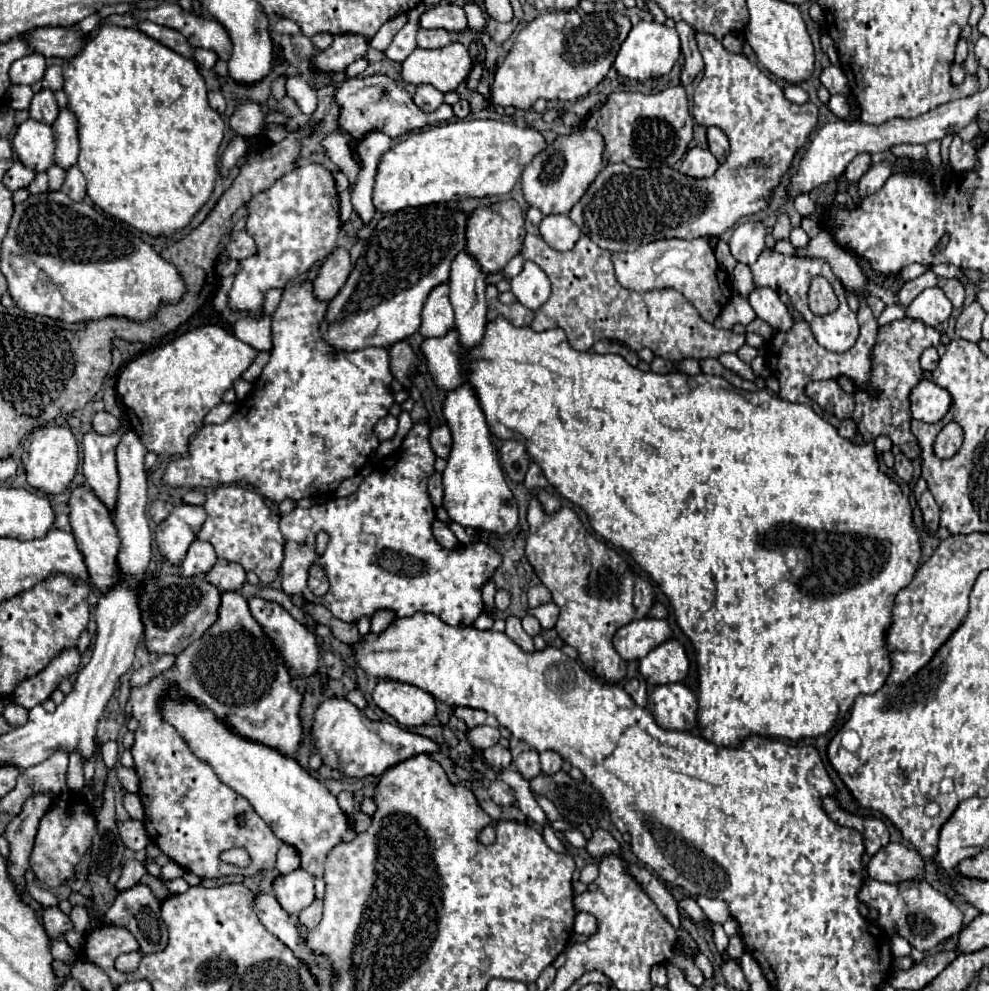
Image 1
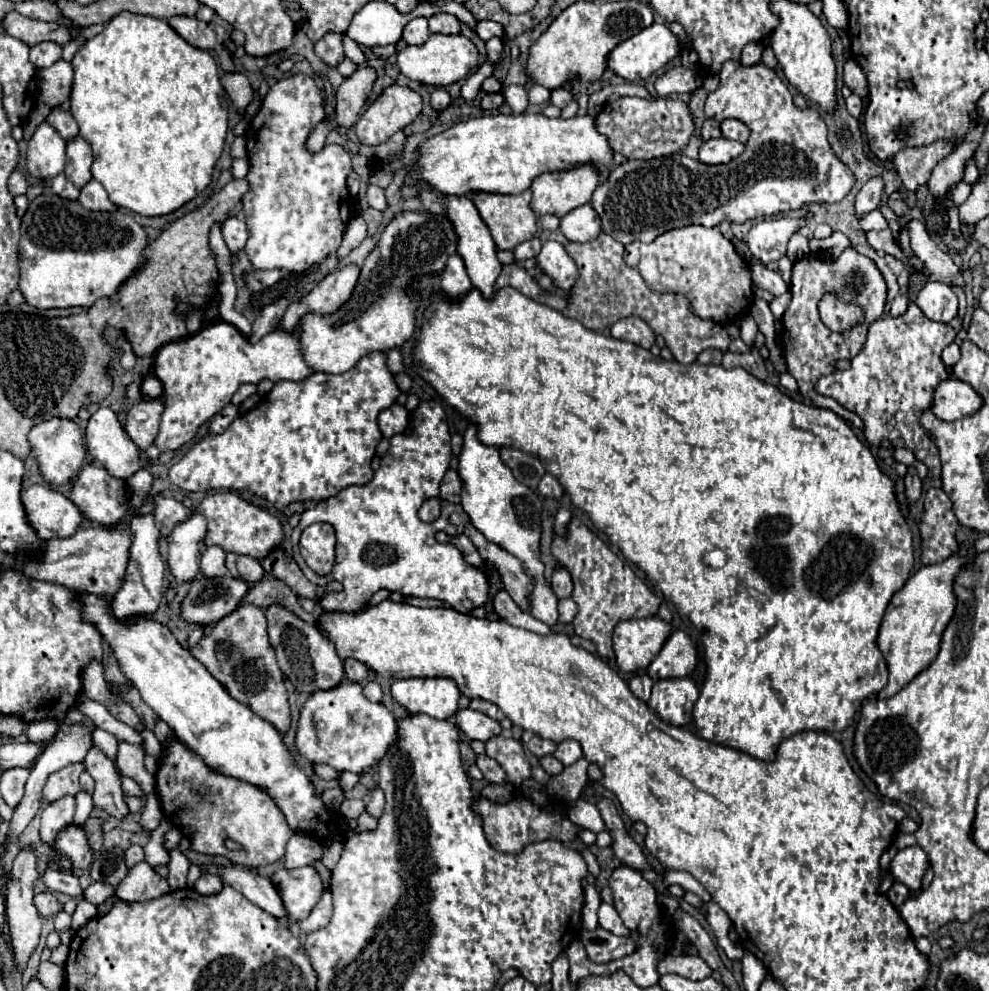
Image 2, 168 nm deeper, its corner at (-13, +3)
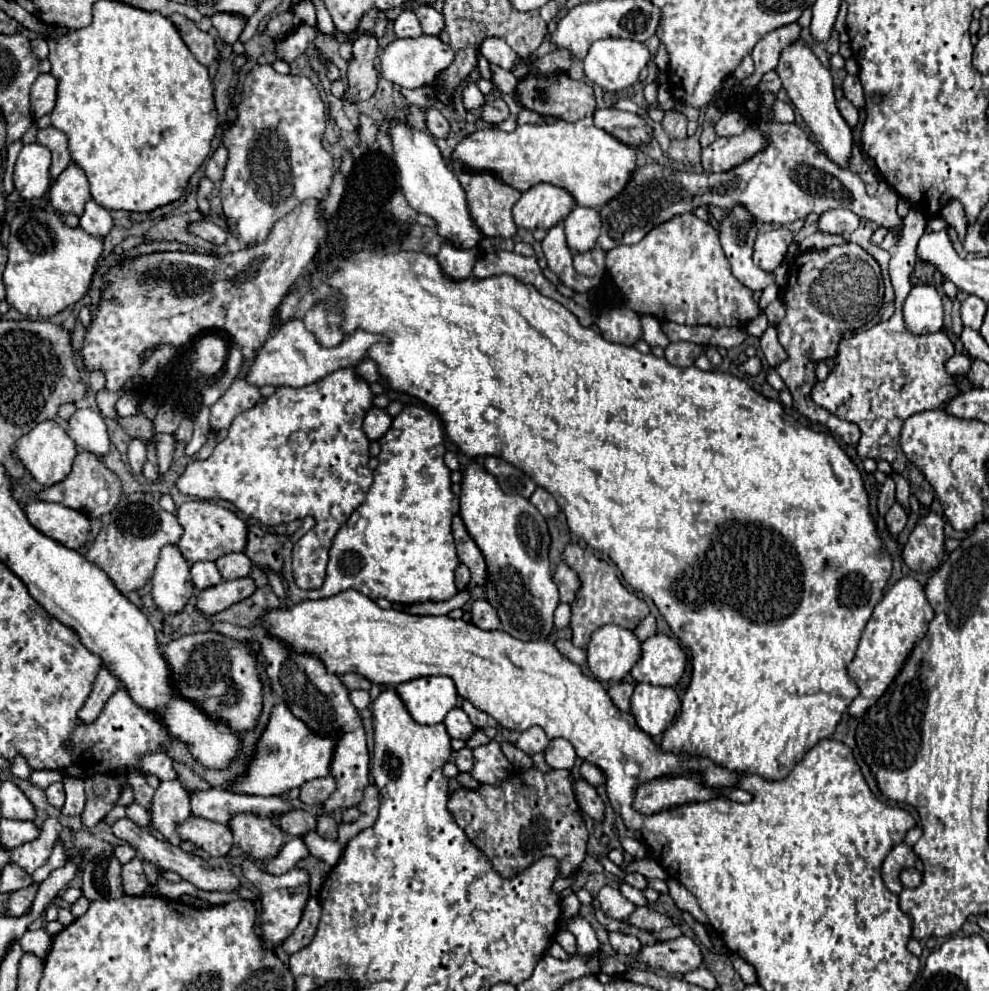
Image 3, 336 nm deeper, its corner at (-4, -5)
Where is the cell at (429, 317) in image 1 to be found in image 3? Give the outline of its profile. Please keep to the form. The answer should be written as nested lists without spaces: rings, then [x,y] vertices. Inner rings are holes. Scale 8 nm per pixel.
[[[444,243],[438,253],[438,263],[440,263],[444,275],[454,281],[470,279],[476,259],[478,259],[478,249],[458,251],[456,247],[450,247],[448,243]]]

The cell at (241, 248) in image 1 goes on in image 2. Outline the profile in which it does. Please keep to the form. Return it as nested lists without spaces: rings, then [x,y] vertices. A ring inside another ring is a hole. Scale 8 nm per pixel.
[[[227,217],[223,221],[223,237],[225,237],[227,247],[235,253],[235,251],[243,249],[245,243],[247,243],[247,239],[249,239],[247,225],[243,221],[239,221],[237,217]]]

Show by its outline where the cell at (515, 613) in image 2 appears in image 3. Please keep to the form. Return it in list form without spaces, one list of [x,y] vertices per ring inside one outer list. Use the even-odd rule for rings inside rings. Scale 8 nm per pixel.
[[[486,599],[472,603],[472,623],[476,627],[488,629],[488,631],[502,629],[502,623],[500,623],[500,617],[498,617],[496,609]]]

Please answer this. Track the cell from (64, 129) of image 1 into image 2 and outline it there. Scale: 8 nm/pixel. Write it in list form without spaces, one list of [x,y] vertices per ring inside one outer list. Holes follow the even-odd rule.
[[[75,137],[67,143],[67,165],[65,165],[65,177],[79,189],[83,183],[89,183],[93,179],[91,175],[91,163],[93,153],[91,145],[83,137]]]

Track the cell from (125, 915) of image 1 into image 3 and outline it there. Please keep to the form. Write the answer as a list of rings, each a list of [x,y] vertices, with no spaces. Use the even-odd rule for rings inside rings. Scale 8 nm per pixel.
[[[138,857],[122,867],[122,887],[124,887],[124,893],[132,897],[138,897],[148,891],[150,883],[142,871],[142,861]]]

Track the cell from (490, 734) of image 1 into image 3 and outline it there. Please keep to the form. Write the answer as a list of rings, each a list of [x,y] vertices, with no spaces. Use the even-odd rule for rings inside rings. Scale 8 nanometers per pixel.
[[[452,709],[446,719],[444,719],[444,725],[446,725],[446,731],[452,739],[462,739],[462,741],[468,741],[472,739],[476,727],[470,723],[470,717],[462,711],[462,709]]]

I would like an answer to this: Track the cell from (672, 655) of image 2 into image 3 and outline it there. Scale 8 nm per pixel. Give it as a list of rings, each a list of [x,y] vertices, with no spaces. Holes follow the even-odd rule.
[[[658,633],[642,643],[642,659],[634,665],[632,677],[650,685],[674,687],[686,667],[686,653],[664,633]]]

